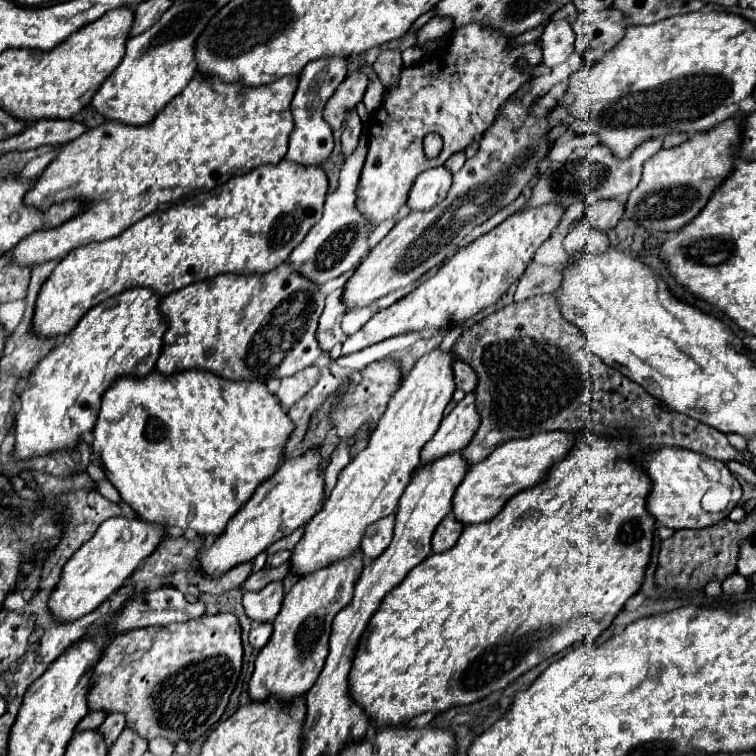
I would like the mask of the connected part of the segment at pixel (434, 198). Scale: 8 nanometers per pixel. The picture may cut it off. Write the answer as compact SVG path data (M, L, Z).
M435 167L429 171L423 171L411 191L409 191L409 201L407 207L411 211L429 211L435 205L439 205L443 201L443 197L447 197L449 187L451 187L451 173L445 167Z

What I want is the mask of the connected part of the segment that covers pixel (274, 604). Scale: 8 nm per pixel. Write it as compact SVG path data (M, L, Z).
M273 581L261 591L243 593L243 607L251 621L257 623L273 623L283 603L283 583Z

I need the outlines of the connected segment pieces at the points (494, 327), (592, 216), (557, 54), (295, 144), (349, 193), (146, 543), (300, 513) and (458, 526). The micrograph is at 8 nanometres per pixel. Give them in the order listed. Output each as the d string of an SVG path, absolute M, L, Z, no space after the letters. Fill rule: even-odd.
M555 293L535 295L531 299L505 305L503 309L487 315L483 321L467 327L461 333L461 337L453 345L453 353L457 359L463 359L465 363L469 363L479 379L473 393L475 393L475 407L481 423L471 443L461 451L461 457L469 465L481 463L495 449L495 445L487 443L487 437L491 431L501 433L503 441L499 443L505 443L511 439L531 437L541 431L581 431L583 429L599 437L617 437L617 435L621 439L633 437L633 441L643 449L651 445L675 445L675 447L685 447L685 449L703 453L711 459L719 459L719 461L733 459L753 468L745 457L735 457L737 449L729 445L727 437L721 431L709 425L703 425L701 421L695 421L683 413L667 409L663 401L649 395L641 385L633 383L631 379L621 375L617 369L599 361L599 357L595 357L585 347L583 333L563 317L561 305Z
M597 201L589 205L581 217L581 221L587 221L595 229L607 233L617 225L617 221L623 215L623 203L619 201Z
M565 19L551 20L541 35L543 45L543 63L555 67L563 63L575 49L575 33L571 23Z
M337 57L311 61L311 65L303 69L303 73L299 75L299 87L295 91L293 105L291 105L295 127L293 127L293 133L289 135L289 151L285 155L287 161L293 161L305 167L313 167L313 165L321 167L331 157L335 139L333 139L333 129L323 119L323 107L325 107L327 95L333 95L333 91L345 77L347 77L347 63L345 59L337 59Z
M361 135L359 147L343 163L337 191L331 193L325 201L321 221L315 227L311 227L305 239L289 255L291 267L295 267L301 277L313 281L315 285L325 285L327 281L339 277L341 273L355 269L355 265L367 255L367 237L371 233L371 227L367 225L367 219L355 209L355 187L359 181L365 155L367 155L367 137Z
M127 517L107 519L97 529L95 537L91 537L91 541L87 541L83 549L75 551L73 557L65 563L59 583L53 589L47 603L51 617L59 623L71 623L95 611L111 593L115 593L123 585L123 581L137 569L141 559L155 551L163 535L165 529L159 529L159 525L147 525L141 519L133 521Z
M321 447L307 449L301 457L287 459L277 469L277 473L267 479L247 501L247 505L231 519L223 537L217 537L211 547L199 551L199 565L207 575L219 577L227 569L253 561L261 551L265 551L271 543L291 535L295 529L303 527L317 515L325 501L325 467L321 467Z
M447 515L439 525L437 525L437 531L435 531L435 535L433 535L433 553L437 551L447 551L447 549L451 549L457 541L459 541L459 537L461 537L461 533L463 533L463 523L461 521L457 521L453 515Z

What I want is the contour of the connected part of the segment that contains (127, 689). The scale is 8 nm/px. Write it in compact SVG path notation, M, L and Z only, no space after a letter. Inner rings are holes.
M233 613L201 615L185 623L171 623L165 627L143 627L127 633L119 633L103 649L91 677L91 689L87 695L89 713L103 711L105 715L121 713L127 719L131 731L135 731L145 741L163 737L171 743L185 739L199 739L205 735L223 715L229 695L235 689L237 677L241 673L243 647L241 647L241 627Z

